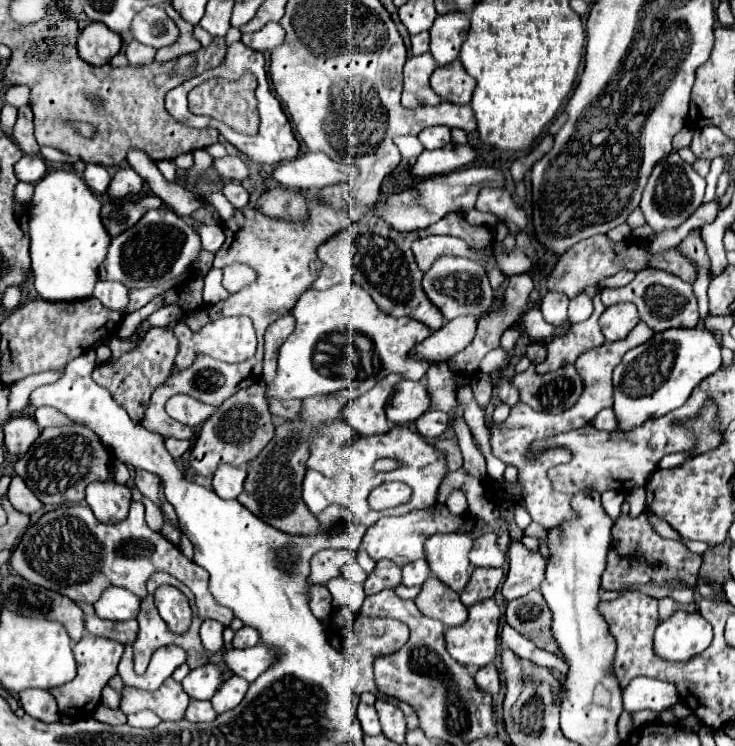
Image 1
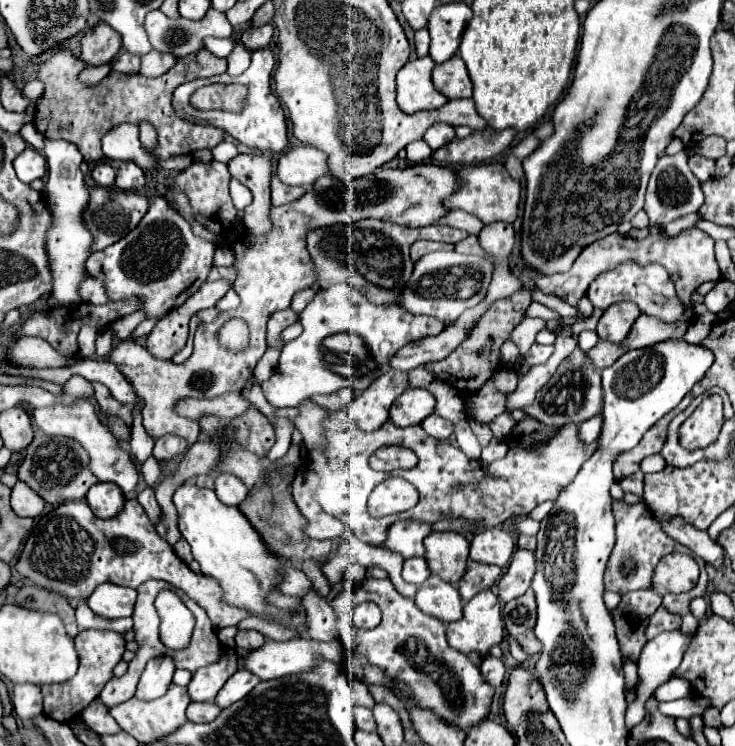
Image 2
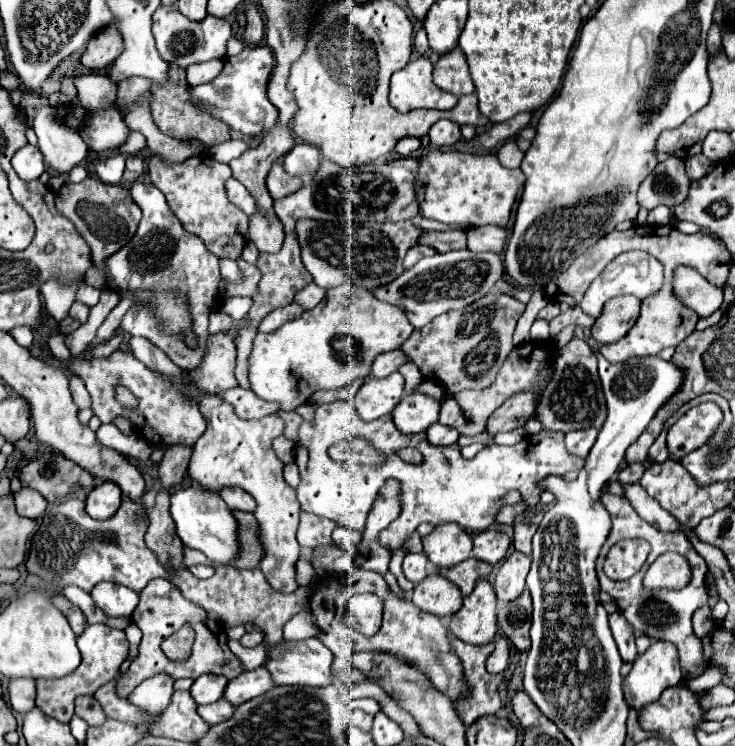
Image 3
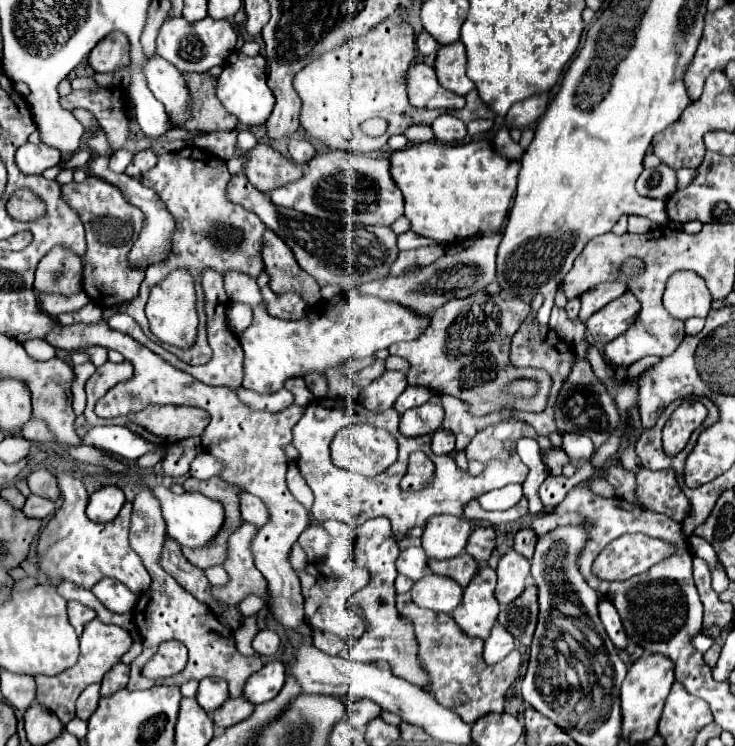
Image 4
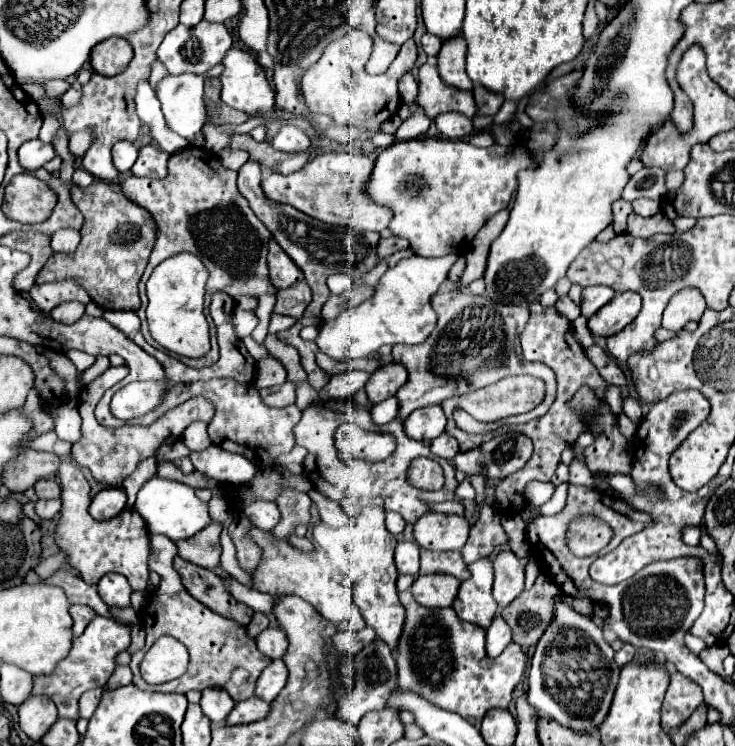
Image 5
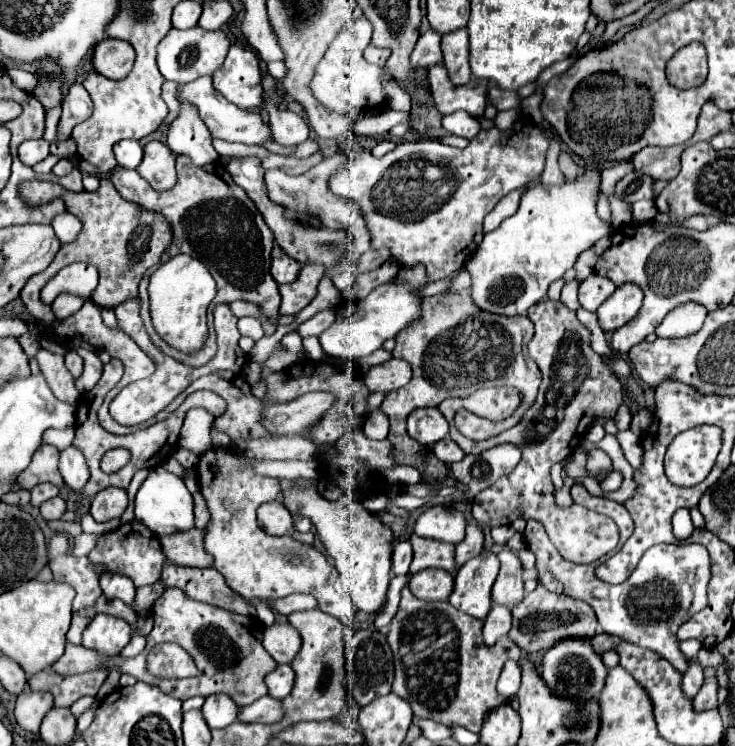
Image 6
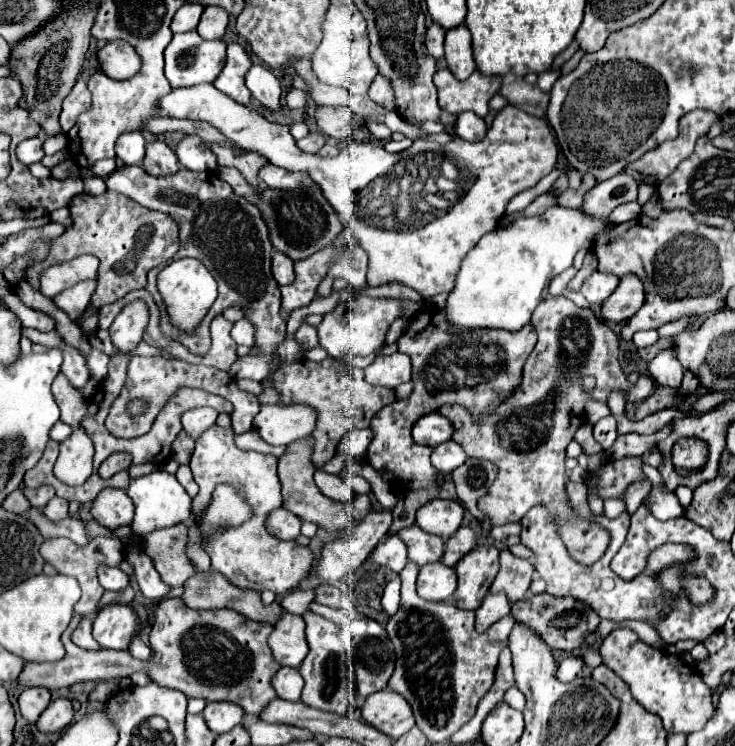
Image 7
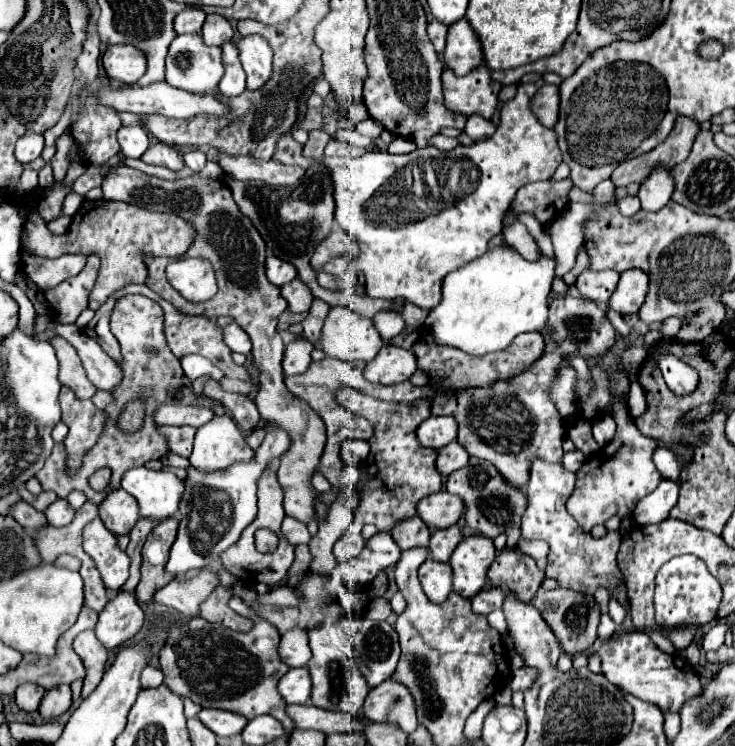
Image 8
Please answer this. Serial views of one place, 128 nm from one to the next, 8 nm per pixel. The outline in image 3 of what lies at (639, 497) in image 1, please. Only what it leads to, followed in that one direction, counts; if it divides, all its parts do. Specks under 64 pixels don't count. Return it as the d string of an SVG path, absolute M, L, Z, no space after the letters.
M632 462L632 464L626 464L620 472L618 472L618 480L620 482L638 482L644 474L644 464L642 462Z

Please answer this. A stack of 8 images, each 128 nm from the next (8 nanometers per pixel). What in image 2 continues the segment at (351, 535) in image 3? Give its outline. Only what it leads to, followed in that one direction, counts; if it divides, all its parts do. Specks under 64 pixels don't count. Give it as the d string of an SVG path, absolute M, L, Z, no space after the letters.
M344 534L338 538L338 552L336 556L322 566L328 582L334 586L336 580L336 572L346 570L350 564L362 564L362 566L378 566L382 570L386 570L390 574L392 584L396 586L396 590L406 596L406 598L414 598L416 594L416 586L408 584L402 580L400 572L402 572L402 562L404 558L400 558L400 554L392 554L392 550L380 550L376 546L364 544L358 538Z

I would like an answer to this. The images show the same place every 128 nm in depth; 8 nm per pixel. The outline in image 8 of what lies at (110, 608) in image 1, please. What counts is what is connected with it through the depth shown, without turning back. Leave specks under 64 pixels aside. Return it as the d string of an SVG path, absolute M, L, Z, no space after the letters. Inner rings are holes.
M100 518L92 520L84 528L84 552L94 558L102 580L108 590L120 590L120 586L128 580L130 558L124 550L118 548L116 536L106 530ZM146 666L142 670L142 688L156 688L162 684L162 672L158 668L152 668L152 666Z

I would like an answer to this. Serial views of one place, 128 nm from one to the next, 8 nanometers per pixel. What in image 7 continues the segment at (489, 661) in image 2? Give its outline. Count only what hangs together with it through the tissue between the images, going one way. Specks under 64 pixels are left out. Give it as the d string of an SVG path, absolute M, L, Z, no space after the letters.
M488 594L484 602L480 604L480 610L476 610L476 630L484 632L490 624L510 614L510 602L504 598L504 594Z

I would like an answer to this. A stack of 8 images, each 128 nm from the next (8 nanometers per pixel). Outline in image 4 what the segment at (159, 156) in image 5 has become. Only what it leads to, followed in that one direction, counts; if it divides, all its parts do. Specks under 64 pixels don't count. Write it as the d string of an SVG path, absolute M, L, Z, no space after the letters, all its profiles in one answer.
M140 150L140 152L134 156L134 160L130 162L130 166L126 168L126 174L138 178L138 176L142 176L144 172L148 172L152 166L156 166L156 162L158 162L158 156L156 156L152 150Z

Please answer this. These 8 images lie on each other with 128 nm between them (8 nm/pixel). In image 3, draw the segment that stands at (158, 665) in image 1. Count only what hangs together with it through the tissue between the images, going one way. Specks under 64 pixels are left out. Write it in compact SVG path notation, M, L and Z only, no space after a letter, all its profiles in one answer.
M156 674L136 686L134 692L128 696L128 702L144 710L148 716L158 716L168 708L168 702L172 700L172 684L174 680L170 676Z

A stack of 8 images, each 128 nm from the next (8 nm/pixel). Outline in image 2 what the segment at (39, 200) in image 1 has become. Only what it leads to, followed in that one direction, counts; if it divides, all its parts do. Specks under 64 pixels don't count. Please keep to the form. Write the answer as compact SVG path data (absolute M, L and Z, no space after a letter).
M44 138L44 158L48 164L48 182L44 186L44 200L48 202L52 216L54 216L54 226L48 230L48 258L50 258L50 268L52 268L52 298L56 298L62 306L68 304L78 304L78 284L86 276L84 262L90 256L90 244L92 244L92 234L84 228L82 224L82 210L88 204L88 190L84 186L84 176L80 172L82 164L82 154L76 146L64 140L50 140Z

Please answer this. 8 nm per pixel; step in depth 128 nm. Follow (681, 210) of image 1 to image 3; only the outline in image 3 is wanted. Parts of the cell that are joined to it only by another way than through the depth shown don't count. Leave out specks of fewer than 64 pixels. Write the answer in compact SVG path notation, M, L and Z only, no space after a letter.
M668 158L660 162L652 174L640 184L638 204L646 210L652 210L658 204L674 208L686 200L690 180L684 172L684 160Z

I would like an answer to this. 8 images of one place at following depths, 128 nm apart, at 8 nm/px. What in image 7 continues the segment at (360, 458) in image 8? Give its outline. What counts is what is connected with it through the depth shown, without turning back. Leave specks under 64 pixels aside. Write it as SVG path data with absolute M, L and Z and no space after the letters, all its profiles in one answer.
M370 428L366 430L352 430L348 436L344 436L344 440L338 446L336 456L332 458L332 462L328 466L324 466L324 472L328 474L342 474L348 466L352 458L362 458L366 454L366 448L372 440L372 432Z

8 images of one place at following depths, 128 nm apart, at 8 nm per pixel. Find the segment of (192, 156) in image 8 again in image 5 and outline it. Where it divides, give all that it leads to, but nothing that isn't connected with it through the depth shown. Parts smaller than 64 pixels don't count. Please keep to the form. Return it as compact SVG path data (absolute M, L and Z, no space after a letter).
M198 74L166 76L158 84L156 96L162 102L166 124L188 144L196 142L196 134L202 130L202 124L206 120L202 86L204 76Z

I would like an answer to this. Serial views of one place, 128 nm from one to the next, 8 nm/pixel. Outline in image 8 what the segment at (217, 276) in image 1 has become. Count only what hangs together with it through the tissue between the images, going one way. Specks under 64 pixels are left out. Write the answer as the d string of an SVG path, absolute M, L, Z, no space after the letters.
M230 322L228 326L224 326L222 336L224 336L224 342L230 346L232 352L250 354L250 338L236 322Z

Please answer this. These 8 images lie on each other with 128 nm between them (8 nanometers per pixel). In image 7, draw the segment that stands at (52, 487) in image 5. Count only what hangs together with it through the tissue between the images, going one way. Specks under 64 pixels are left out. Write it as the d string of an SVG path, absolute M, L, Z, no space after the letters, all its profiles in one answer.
M40 486L40 488L36 488L36 490L32 490L32 488L22 488L22 494L28 498L28 502L32 504L32 506L36 506L36 508L44 508L48 502L50 502L50 498L54 498L54 488L52 486Z

